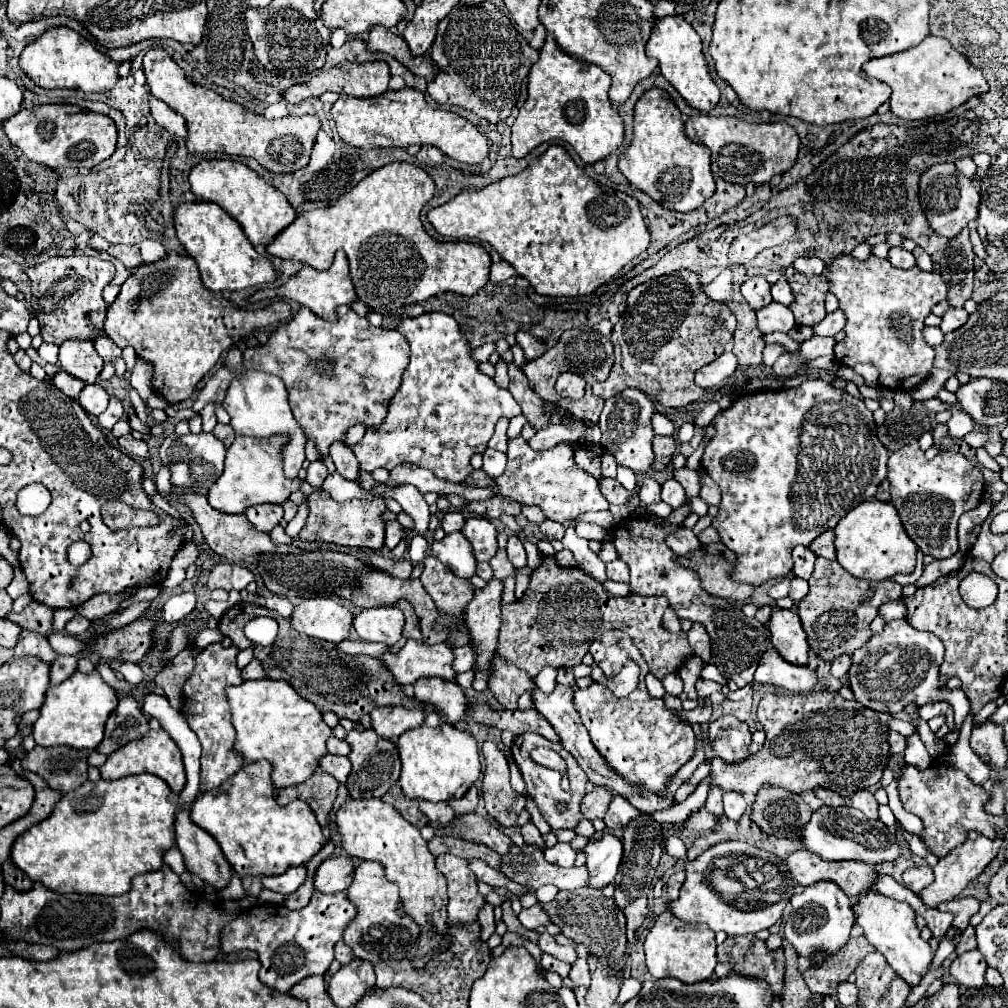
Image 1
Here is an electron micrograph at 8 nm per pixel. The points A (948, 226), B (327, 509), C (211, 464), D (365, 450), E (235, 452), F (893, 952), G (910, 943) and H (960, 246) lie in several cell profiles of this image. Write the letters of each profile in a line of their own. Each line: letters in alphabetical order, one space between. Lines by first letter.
A
B
C
D
E
F G
H

